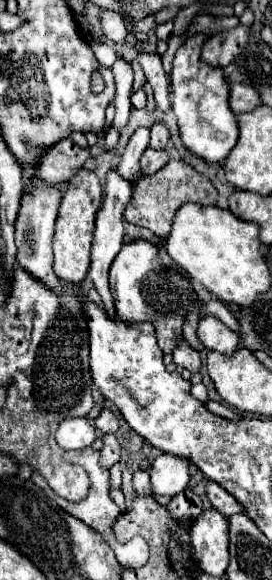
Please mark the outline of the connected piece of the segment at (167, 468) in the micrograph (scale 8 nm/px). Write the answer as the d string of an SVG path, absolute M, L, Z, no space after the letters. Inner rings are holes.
M161 453L151 463L151 493L153 497L175 497L187 489L189 461Z

